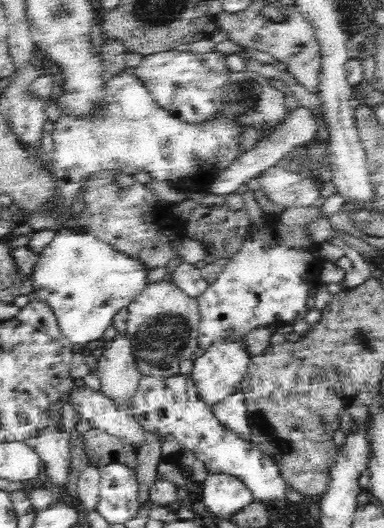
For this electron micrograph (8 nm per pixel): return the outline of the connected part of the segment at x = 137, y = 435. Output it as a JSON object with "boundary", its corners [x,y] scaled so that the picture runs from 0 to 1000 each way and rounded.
{"boundary":[[[188,731],[182,763],[195,767],[201,786],[237,803],[237,813],[253,813],[305,830],[326,830],[346,841],[367,841],[380,833],[380,820],[349,797],[344,784],[328,775],[310,775],[294,756],[268,742],[240,741],[227,733]]]}

